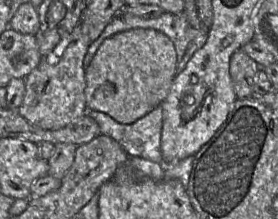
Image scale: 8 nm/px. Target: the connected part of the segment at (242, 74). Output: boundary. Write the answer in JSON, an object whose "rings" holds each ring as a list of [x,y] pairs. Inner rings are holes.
{"rings":[[[242,49],[232,55],[230,75],[238,99],[252,97],[255,77],[260,69],[260,66]]]}

